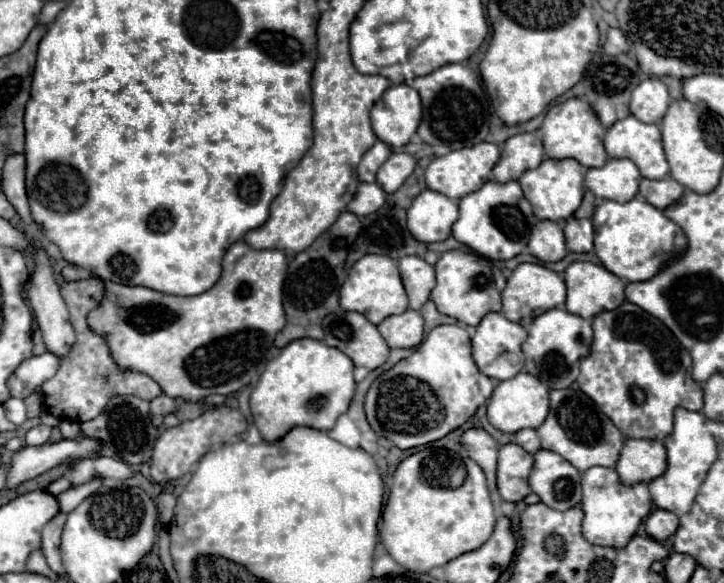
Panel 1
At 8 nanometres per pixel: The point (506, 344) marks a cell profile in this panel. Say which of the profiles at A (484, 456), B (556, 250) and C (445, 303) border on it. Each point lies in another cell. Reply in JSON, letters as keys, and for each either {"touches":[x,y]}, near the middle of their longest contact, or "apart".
{"A":"apart","B":"apart","C":{"touches":[486,314]}}

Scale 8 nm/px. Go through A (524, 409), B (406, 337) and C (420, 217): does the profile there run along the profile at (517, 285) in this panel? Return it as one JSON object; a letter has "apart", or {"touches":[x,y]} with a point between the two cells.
{"A":"apart","B":"apart","C":"apart"}

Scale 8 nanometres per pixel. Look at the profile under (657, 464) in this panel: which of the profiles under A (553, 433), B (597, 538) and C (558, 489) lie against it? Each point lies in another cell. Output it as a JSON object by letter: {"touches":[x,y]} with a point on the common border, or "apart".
{"A":{"touches":[620,452]},"B":{"touches":[624,483]},"C":"apart"}

